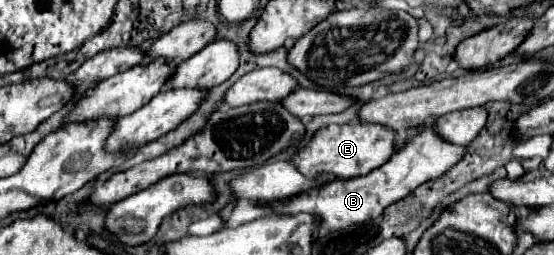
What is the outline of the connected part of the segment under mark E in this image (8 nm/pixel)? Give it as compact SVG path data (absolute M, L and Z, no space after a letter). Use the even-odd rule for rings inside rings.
M342 124L342 126L326 126L320 128L318 134L308 142L304 150L300 150L292 164L304 174L304 176L316 176L320 172L332 174L336 178L354 178L372 172L374 168L386 164L386 160L394 154L394 136L396 132L392 128L386 128L384 124Z

